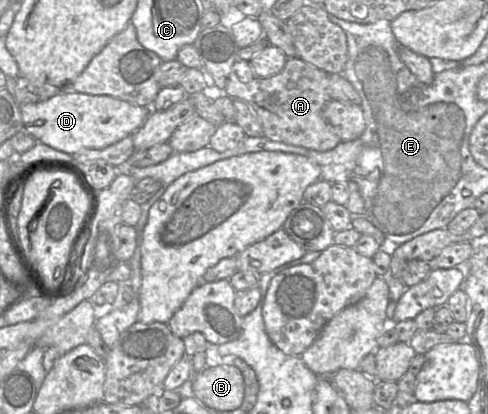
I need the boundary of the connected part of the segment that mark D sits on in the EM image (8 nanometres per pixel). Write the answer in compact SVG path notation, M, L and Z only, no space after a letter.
M76 91L62 92L45 101L20 104L23 130L33 136L36 142L44 143L67 154L74 154L81 149L104 149L133 135L147 119L150 108L108 95L89 95Z

